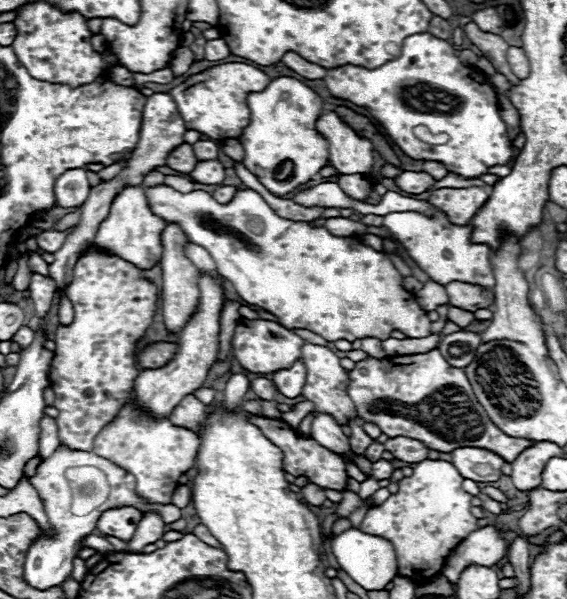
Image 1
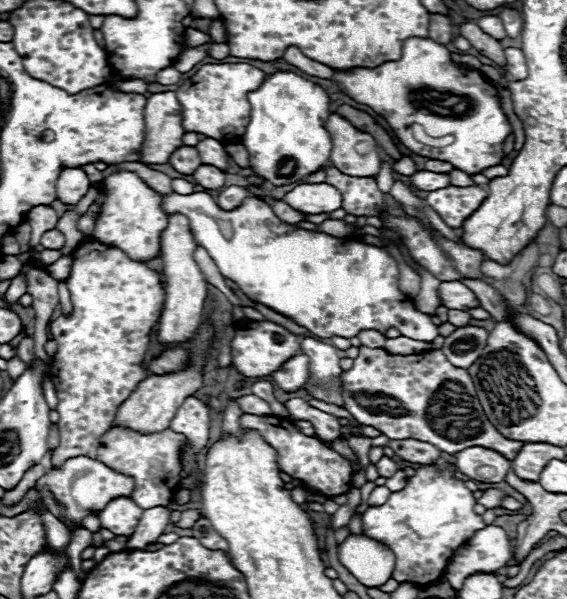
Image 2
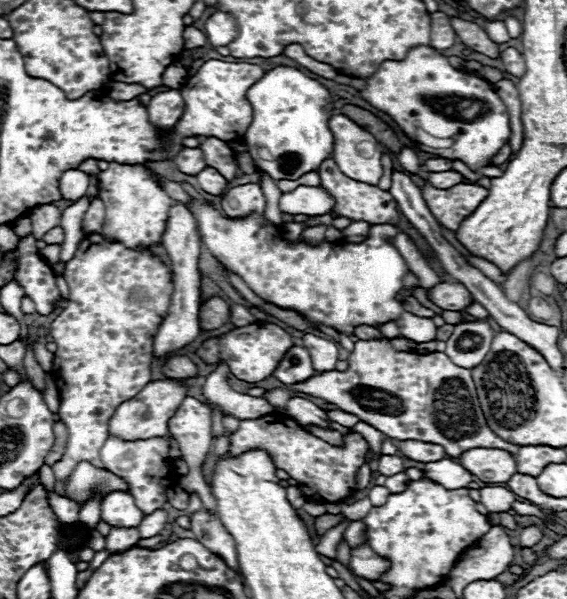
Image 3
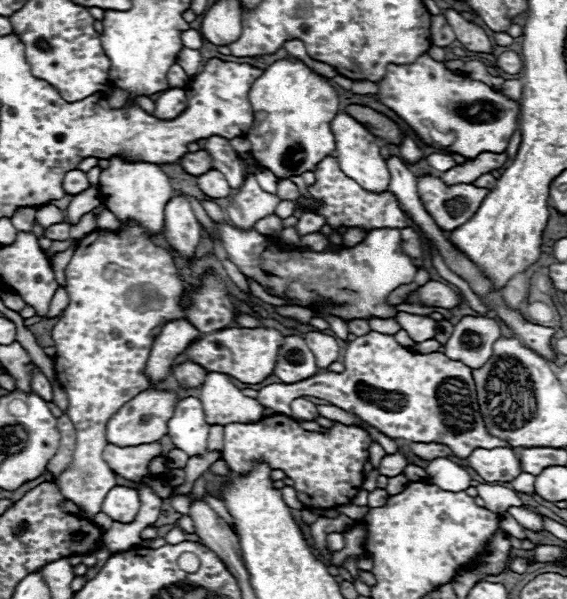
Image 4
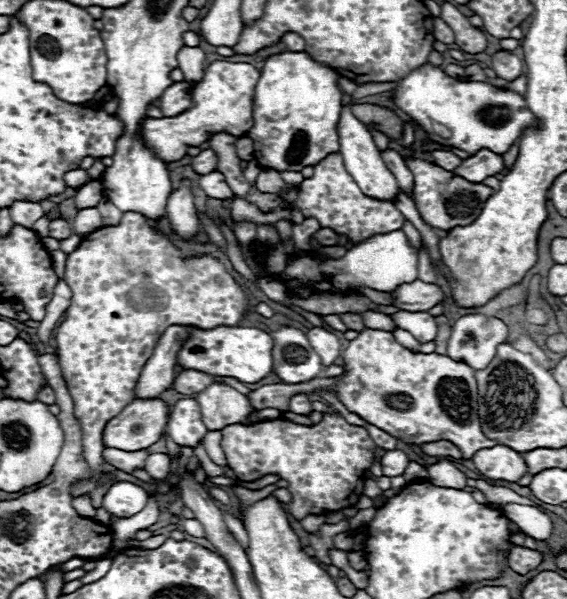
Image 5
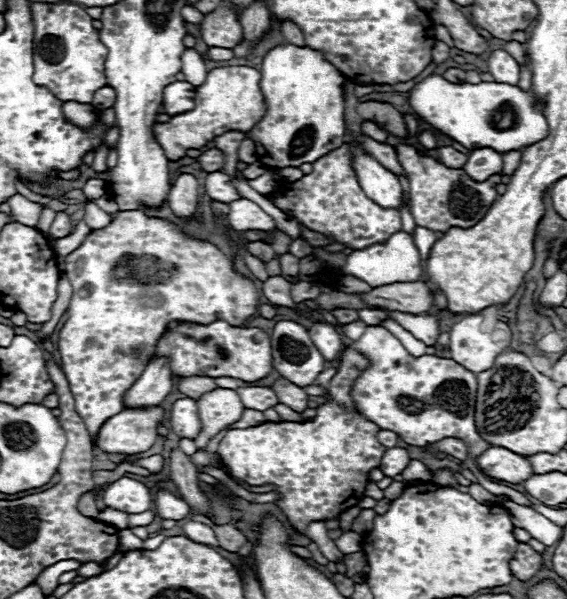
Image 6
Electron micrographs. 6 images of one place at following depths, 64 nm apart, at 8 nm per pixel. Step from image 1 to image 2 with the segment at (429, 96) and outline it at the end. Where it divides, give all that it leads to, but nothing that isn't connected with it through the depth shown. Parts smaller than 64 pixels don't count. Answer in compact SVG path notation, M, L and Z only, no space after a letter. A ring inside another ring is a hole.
M410 38L402 48L402 58L384 62L378 68L356 68L334 72L340 88L356 102L370 106L386 118L402 144L420 156L450 162L454 168L468 174L478 174L484 168L502 162L502 144L510 134L510 124L502 112L498 92L492 82L484 80L480 72L470 72L450 60L446 46L430 38ZM422 124L428 134L452 134L456 140L446 148L430 148L414 140L410 126Z

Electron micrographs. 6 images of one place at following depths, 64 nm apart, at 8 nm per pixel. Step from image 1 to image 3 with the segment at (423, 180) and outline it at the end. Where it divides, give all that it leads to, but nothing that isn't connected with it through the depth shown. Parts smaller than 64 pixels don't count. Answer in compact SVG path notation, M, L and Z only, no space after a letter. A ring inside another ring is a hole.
M448 170L448 172L442 172L442 174L432 172L430 178L428 178L428 182L432 182L436 188L450 188L450 186L460 184L462 178L464 178L464 176L462 176L460 172L456 172L456 170Z

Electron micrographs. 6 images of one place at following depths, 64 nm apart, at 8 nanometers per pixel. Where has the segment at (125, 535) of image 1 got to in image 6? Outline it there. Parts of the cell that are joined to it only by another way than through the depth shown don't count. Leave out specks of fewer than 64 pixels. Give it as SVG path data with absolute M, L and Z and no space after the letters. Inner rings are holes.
M120 478L106 488L104 504L128 514L140 514L152 508L152 494L142 482Z

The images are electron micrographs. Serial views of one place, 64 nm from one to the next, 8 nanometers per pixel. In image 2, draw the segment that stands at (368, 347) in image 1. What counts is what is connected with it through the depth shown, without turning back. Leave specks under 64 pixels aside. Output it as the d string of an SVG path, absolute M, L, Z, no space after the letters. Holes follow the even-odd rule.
M362 330L362 334L358 334L358 338L362 344L366 344L370 348L382 348L386 342L386 336L376 330Z

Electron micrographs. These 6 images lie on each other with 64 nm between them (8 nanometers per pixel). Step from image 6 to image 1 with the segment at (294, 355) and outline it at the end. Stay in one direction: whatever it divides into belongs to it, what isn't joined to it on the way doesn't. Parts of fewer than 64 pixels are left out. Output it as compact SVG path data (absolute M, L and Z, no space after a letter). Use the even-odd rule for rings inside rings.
M298 358L292 366L274 372L272 382L280 394L284 394L288 398L300 396L304 382L306 382L306 366L304 366L302 358Z

